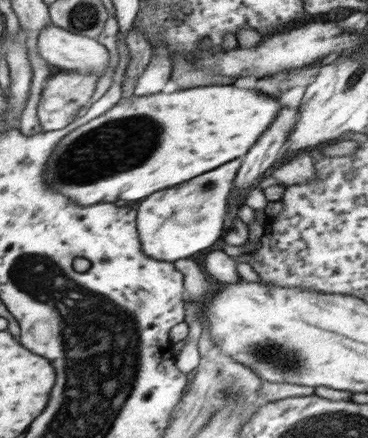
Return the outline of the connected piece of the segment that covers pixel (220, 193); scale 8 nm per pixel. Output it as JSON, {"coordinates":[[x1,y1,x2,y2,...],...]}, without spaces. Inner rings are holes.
{"coordinates":[[234,159,224,167,216,167,216,171,208,171,208,175,182,183,184,187,158,191,152,199,144,199,138,205,139,237,144,255,160,261,178,261,212,247,222,235,228,197,232,193,232,185,235,185,238,167,240,163]]}

